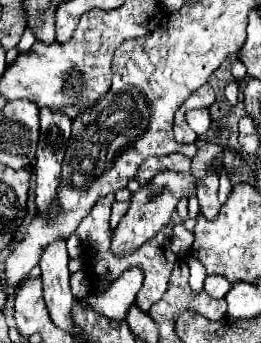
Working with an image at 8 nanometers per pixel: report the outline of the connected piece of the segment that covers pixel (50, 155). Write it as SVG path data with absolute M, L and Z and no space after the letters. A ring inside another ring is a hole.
M41 108L39 112L39 144L35 164L35 204L41 212L55 206L55 188L59 186L59 172L67 140L71 136L71 118L63 112Z

